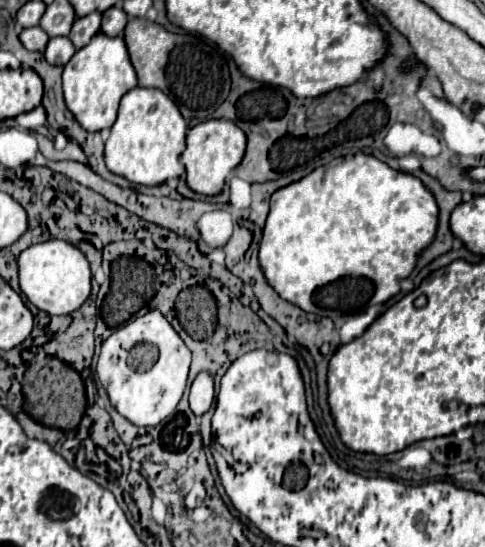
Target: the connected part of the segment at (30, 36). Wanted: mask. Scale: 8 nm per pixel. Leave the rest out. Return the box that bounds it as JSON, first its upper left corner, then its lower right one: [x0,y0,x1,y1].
[20,27,48,51]

